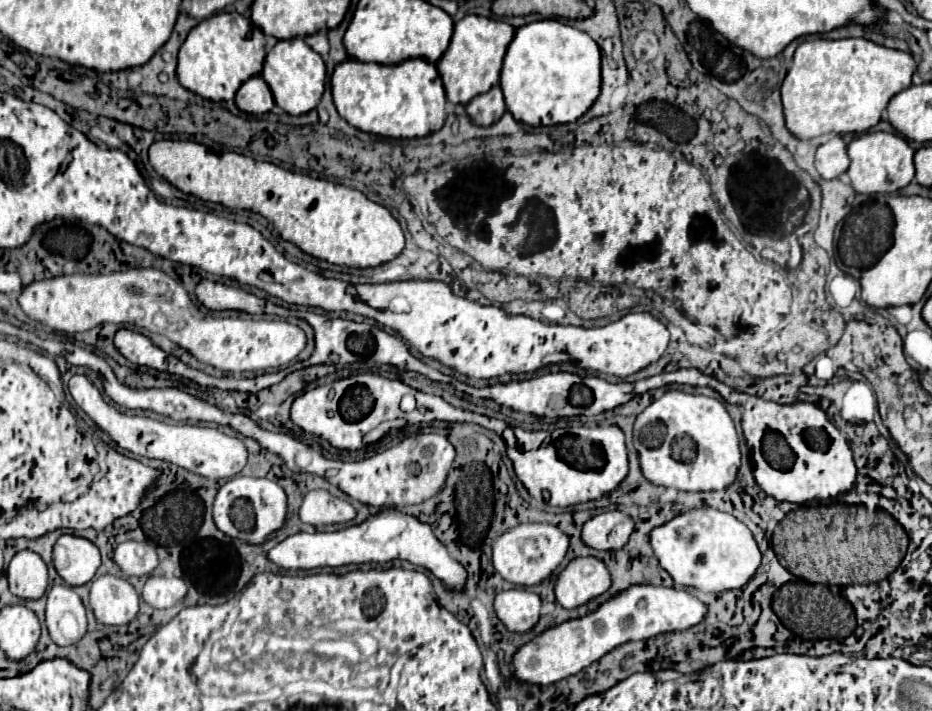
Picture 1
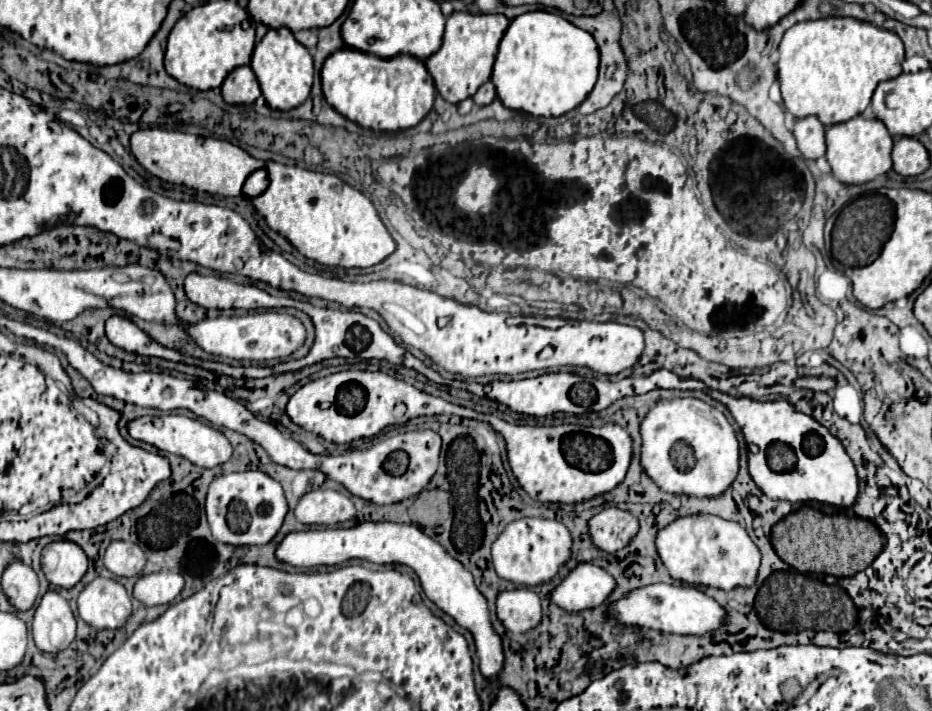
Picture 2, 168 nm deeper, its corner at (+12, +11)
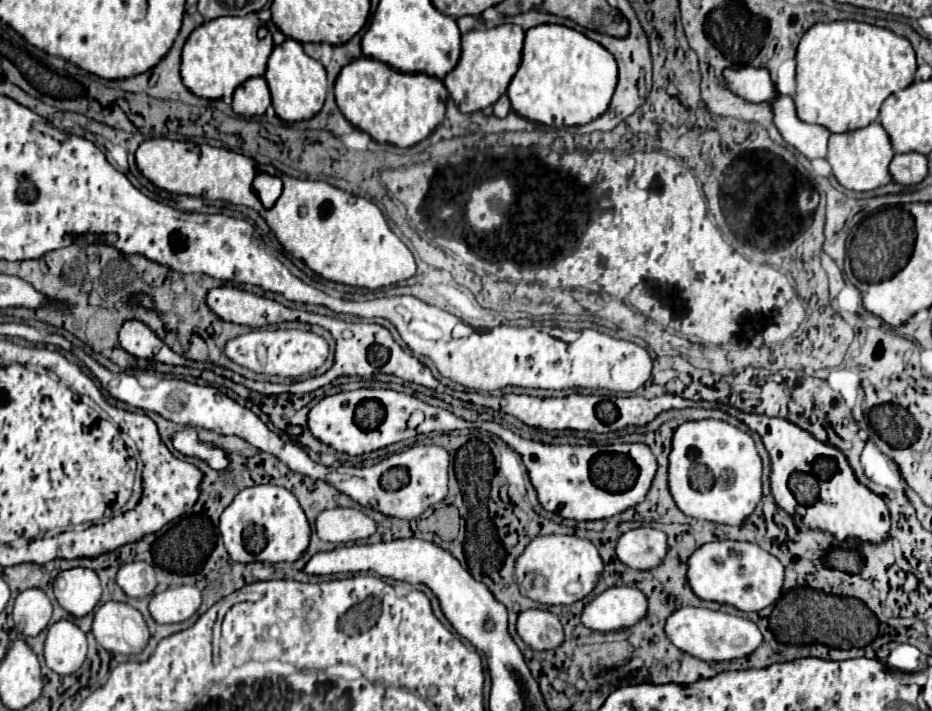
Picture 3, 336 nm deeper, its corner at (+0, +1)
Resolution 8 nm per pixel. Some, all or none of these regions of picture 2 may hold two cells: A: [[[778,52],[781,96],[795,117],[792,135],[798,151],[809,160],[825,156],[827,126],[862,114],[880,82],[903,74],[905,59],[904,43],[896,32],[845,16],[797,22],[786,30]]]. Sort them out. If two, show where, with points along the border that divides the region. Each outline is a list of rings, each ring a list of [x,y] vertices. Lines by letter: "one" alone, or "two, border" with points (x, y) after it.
A: two, border (795, 118), (810, 114), (814, 115), (826, 127)

